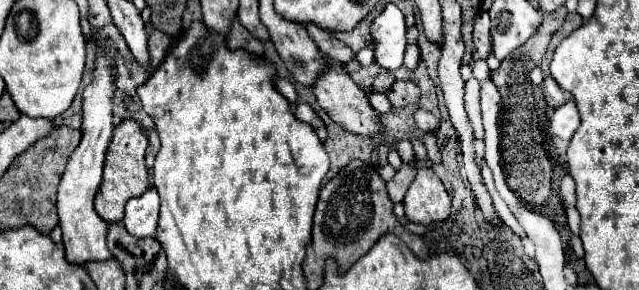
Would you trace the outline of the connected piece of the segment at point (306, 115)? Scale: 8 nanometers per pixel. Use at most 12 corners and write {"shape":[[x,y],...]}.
{"shape":[[307,103],[295,107],[295,117],[315,129],[321,141],[327,129]]}

